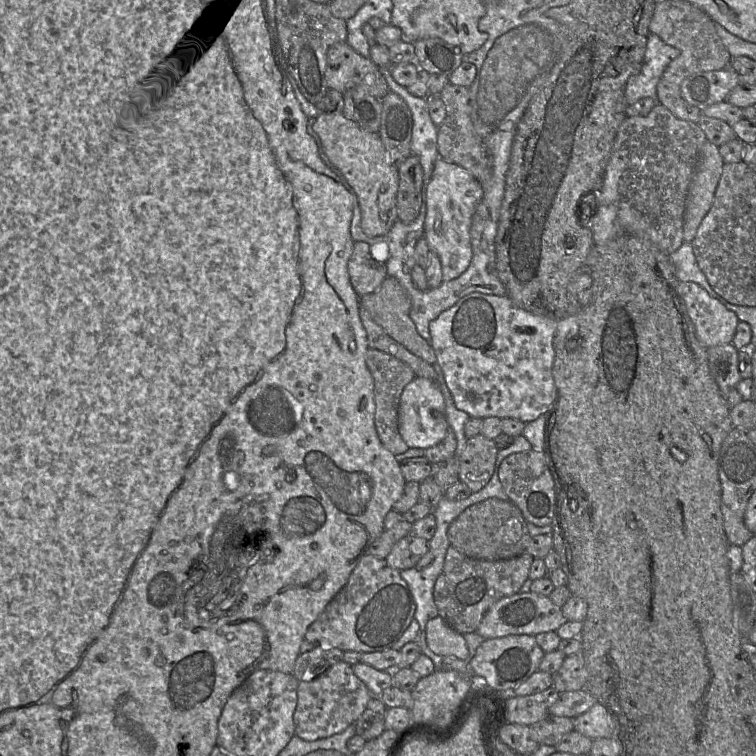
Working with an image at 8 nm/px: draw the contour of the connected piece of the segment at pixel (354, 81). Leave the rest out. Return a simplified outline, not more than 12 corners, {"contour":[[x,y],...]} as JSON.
{"contour":[[347,42],[328,49],[325,80],[341,93],[360,87],[382,100],[382,70]]}

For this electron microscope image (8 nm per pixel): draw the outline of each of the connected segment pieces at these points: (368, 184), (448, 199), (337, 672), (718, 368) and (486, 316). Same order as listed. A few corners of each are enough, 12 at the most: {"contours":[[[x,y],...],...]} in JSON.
{"contours":[[[342,113],[309,133],[350,186],[370,237],[397,220],[397,166]],[[435,162],[424,237],[444,281],[471,263],[483,194],[467,169]],[[340,661],[299,680],[295,735],[327,738],[372,698]],[[733,344],[707,348],[709,369],[722,395],[742,380]],[[473,292],[429,325],[457,409],[554,406],[558,321]]]}

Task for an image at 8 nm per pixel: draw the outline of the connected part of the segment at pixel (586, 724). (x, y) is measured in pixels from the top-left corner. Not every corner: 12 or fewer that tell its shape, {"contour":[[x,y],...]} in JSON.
{"contour":[[596,702],[574,719],[574,730],[611,738],[613,715]]}

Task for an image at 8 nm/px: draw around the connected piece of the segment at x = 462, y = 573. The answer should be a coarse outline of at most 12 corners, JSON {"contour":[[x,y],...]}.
{"contour":[[450,545],[433,590],[439,616],[475,632],[531,582],[534,557],[473,559]]}

